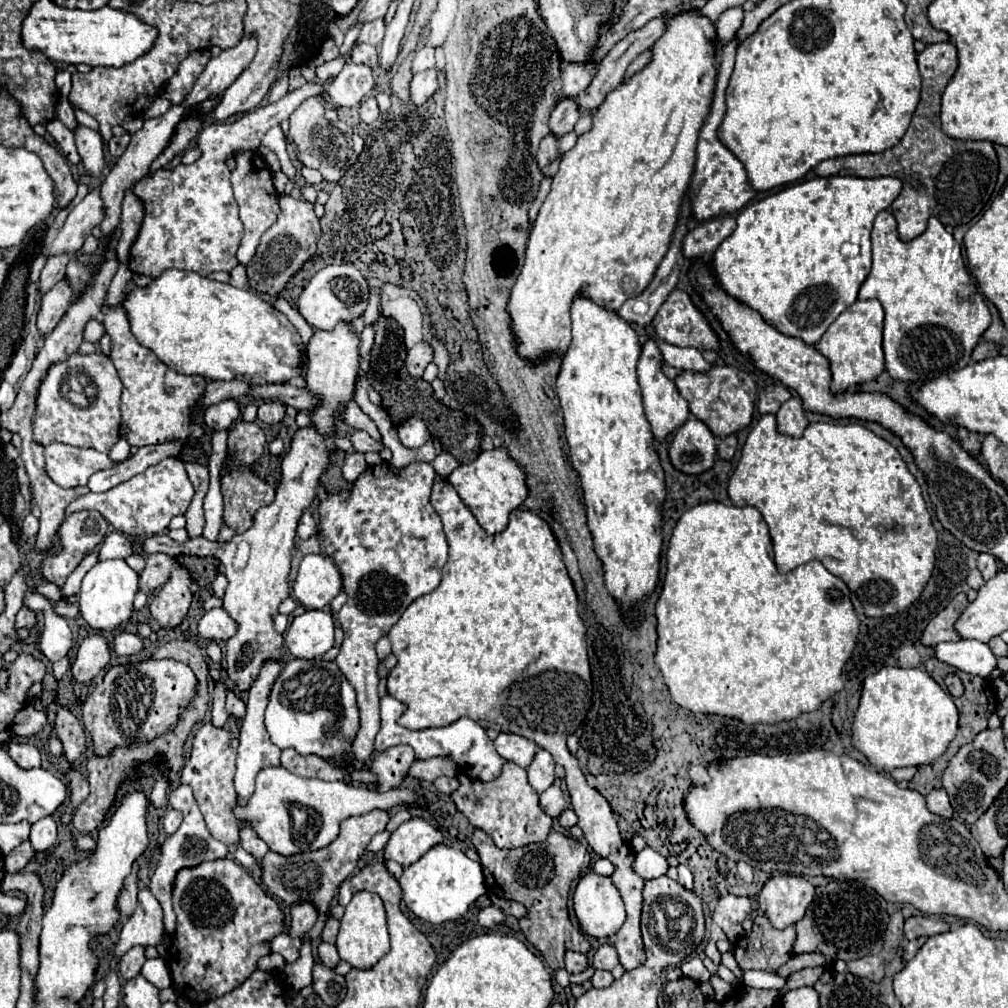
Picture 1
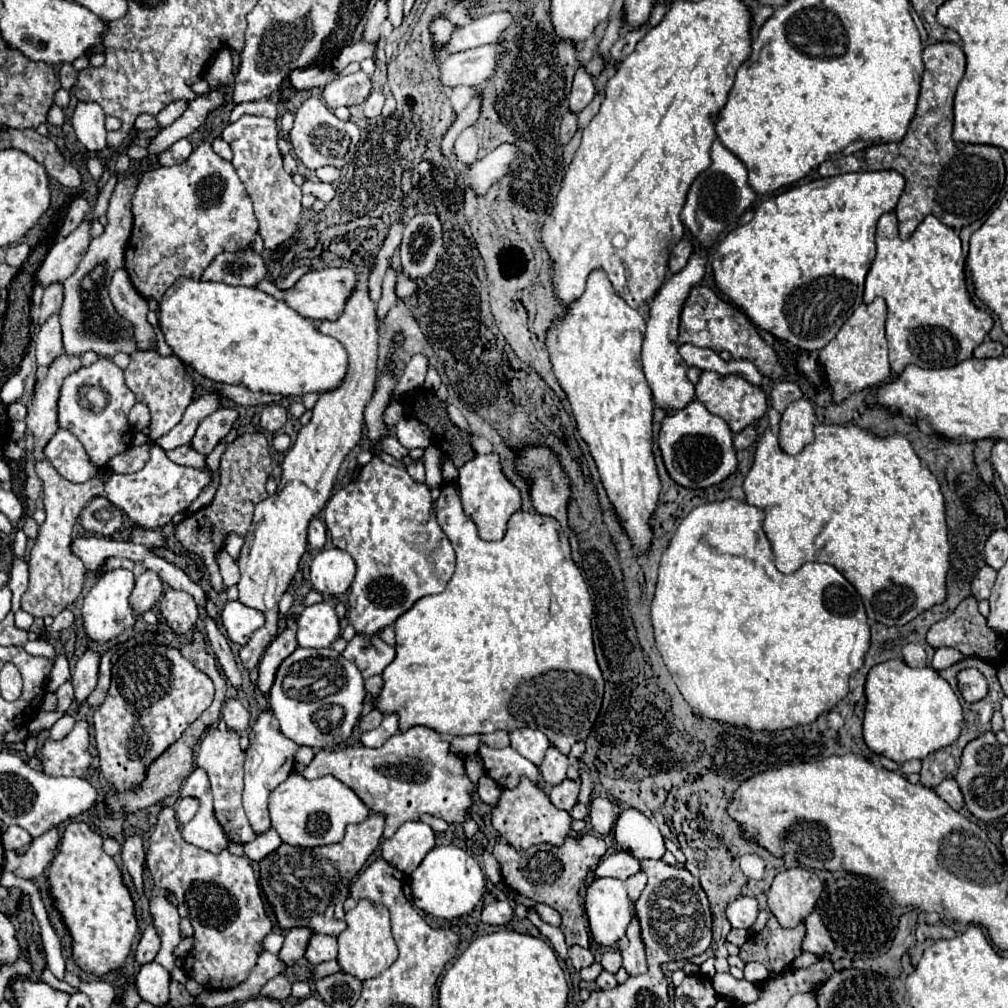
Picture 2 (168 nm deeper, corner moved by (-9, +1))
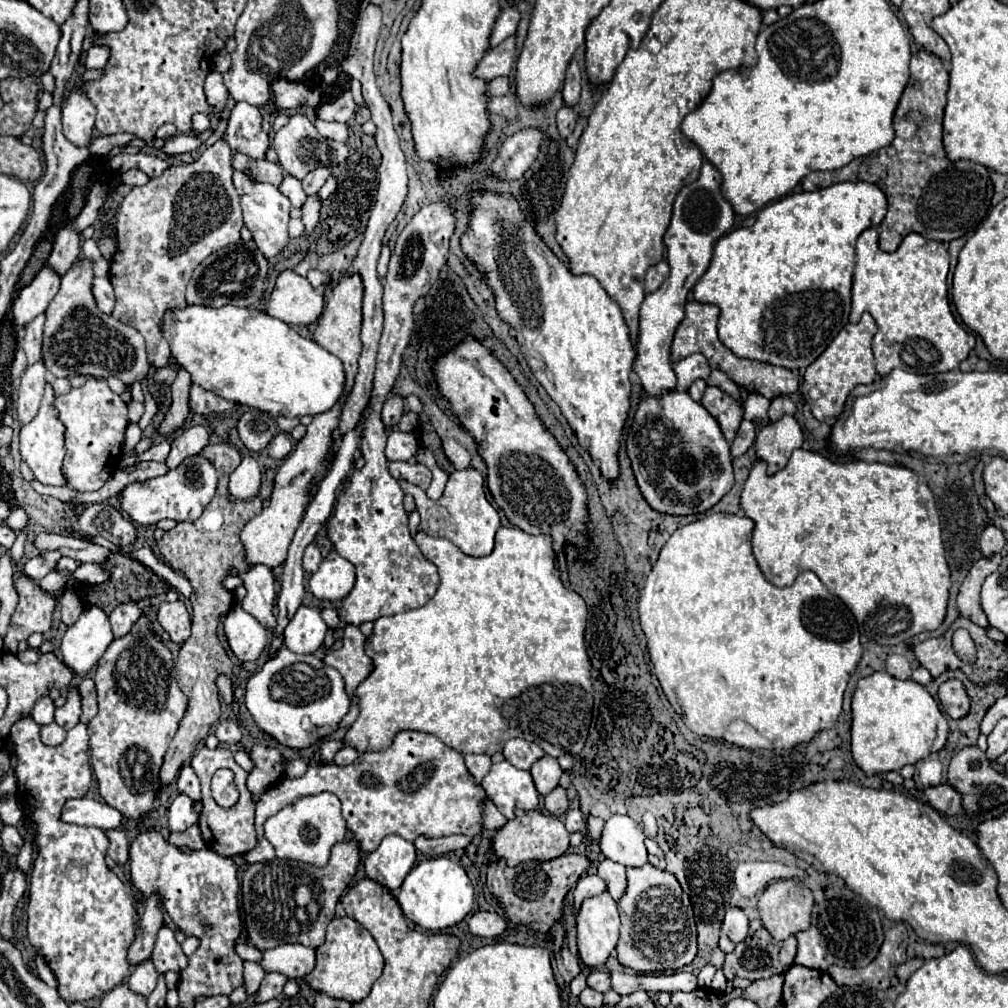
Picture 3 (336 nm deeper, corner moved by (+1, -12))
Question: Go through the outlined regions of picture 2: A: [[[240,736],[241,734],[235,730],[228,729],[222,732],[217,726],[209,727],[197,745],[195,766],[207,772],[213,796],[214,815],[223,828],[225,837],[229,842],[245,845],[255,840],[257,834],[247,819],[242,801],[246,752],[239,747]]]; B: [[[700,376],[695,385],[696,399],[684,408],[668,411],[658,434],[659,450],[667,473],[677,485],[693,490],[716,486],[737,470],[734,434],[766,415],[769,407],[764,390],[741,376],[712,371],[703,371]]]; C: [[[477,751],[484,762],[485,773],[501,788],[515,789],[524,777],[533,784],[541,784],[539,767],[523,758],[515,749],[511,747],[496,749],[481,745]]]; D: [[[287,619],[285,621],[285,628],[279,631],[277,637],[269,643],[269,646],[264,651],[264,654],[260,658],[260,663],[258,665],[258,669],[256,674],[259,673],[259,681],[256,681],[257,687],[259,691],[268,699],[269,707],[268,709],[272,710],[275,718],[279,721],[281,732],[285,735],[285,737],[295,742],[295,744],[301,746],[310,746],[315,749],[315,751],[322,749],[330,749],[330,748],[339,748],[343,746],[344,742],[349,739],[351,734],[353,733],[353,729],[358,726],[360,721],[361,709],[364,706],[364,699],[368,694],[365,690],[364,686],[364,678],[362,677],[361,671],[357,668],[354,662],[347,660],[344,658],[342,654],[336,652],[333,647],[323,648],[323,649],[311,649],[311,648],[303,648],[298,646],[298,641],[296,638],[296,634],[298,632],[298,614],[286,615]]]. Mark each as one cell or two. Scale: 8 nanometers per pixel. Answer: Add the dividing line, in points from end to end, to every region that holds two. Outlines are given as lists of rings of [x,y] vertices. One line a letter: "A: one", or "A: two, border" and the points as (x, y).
A: one
B: two, border (696, 399), (712, 413), (718, 415), (734, 433)
C: one
D: two, border (298, 646), (278, 665), (274, 672), (274, 680), (268, 690), (267, 697)

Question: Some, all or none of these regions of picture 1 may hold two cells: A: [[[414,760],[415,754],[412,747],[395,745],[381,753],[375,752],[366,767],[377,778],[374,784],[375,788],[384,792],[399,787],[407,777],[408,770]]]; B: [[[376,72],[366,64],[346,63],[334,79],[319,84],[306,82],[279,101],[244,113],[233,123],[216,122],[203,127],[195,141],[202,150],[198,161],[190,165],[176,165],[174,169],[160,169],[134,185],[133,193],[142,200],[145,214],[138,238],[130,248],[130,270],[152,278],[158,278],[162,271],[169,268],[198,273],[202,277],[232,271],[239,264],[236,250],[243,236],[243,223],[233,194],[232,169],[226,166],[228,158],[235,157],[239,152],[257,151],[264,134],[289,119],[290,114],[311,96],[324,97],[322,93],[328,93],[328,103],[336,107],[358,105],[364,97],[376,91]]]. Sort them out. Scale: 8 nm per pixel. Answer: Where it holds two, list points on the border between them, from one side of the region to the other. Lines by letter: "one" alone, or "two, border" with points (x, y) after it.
A: one
B: one

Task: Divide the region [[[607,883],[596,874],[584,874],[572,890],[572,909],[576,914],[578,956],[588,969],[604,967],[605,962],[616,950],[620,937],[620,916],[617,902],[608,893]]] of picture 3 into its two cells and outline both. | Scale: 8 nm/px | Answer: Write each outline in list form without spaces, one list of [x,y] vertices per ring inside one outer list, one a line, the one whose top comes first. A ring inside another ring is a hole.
[[[584,874],[577,880],[576,886],[572,890],[572,909],[574,913],[580,909],[584,899],[599,895],[605,890],[607,890],[607,883],[599,875]]]
[[[608,891],[584,899],[576,914],[578,956],[588,969],[604,967],[605,962],[616,950],[620,937],[620,916],[617,902]]]

